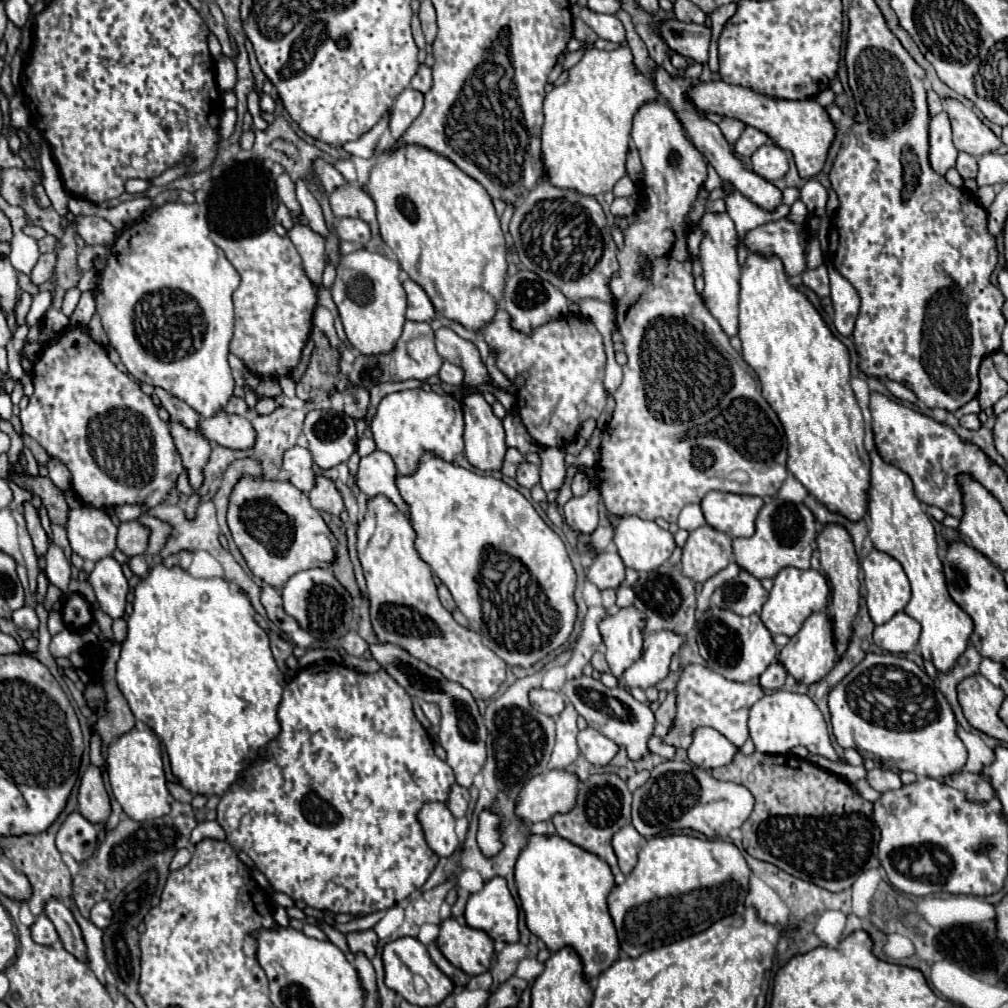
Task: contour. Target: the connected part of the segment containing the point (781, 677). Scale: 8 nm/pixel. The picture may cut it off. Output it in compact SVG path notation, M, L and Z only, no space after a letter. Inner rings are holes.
M774 661L766 669L766 673L762 673L762 677L760 677L760 685L764 689L770 689L770 691L780 689L784 685L784 681L786 681L786 671L784 671L784 667L778 661Z

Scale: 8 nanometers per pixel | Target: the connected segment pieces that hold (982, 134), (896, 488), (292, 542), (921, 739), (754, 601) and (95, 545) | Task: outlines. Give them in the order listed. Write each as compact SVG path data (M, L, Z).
M946 97L944 109L950 117L954 145L958 151L966 151L974 157L980 157L984 153L996 151L1002 145L1002 141L976 117L976 113L960 101Z
M876 449L870 451L870 459L872 459L870 539L878 551L890 555L902 565L912 587L912 599L904 611L922 625L922 633L918 639L922 657L932 661L938 671L946 673L946 669L950 669L950 665L958 661L958 653L966 651L974 623L948 595L942 561L938 557L936 531L928 515L924 513L922 503L916 499L910 477L902 469L886 463Z
M242 477L230 495L228 527L252 575L260 577L262 581L266 581L278 591L286 585L286 581L294 573L300 573L312 567L328 567L332 565L334 555L336 555L336 541L328 525L324 523L320 513L310 505L310 499L288 481L266 481L266 479L256 481L252 477Z
M868 653L862 663L858 663L850 675L846 675L828 697L832 727L836 741L848 749L856 749L862 757L872 757L872 761L894 771L912 771L918 777L948 777L962 771L966 763L966 747L956 735L958 721L946 697L938 697L934 681L912 661L890 655L890 653Z
M740 571L732 581L718 587L712 595L712 605L718 609L730 609L736 615L760 613L762 605L768 599L768 591L756 577Z
M84 505L70 509L66 531L72 551L82 559L100 561L116 549L116 525L106 511Z

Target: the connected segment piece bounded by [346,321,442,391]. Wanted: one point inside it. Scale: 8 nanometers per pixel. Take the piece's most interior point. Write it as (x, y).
(414, 357)

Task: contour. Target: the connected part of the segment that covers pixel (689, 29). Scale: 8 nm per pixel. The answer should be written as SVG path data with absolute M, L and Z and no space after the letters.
M676 17L666 19L658 33L662 41L676 53L690 57L696 63L708 61L708 45L710 45L710 29L706 25L682 23Z

